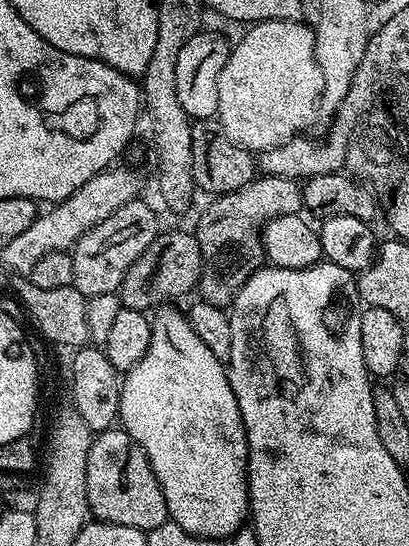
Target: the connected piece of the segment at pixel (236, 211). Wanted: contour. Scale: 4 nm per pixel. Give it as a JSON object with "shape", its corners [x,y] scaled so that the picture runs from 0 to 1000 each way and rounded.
{"shape":[[[628,322],[579,352],[533,357],[496,392],[487,416],[472,421],[496,471],[496,502],[484,516],[494,551],[562,562],[579,535],[645,485],[643,418],[677,396],[729,392],[746,377],[746,348],[719,326]]]}

